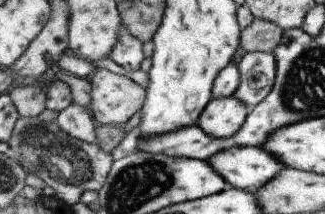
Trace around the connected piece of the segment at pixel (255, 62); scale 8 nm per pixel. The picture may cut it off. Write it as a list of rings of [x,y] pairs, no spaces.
[[[265,51],[246,53],[237,66],[242,79],[235,96],[252,110],[272,93],[277,78],[276,56]]]

